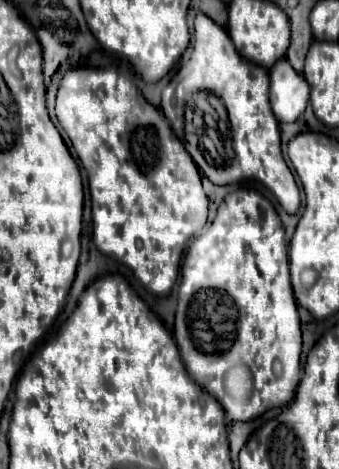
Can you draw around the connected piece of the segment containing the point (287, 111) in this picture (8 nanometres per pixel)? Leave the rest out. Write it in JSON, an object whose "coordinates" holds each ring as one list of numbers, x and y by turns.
{"coordinates":[[278,60,278,64,274,64,270,70,270,106,278,122,296,122,308,106,308,96,310,88,306,88,306,80,302,80,302,76,288,64,288,60]]}

